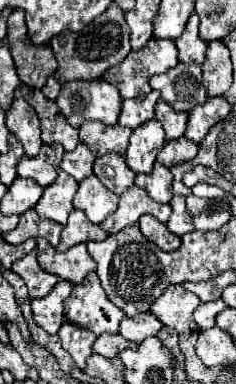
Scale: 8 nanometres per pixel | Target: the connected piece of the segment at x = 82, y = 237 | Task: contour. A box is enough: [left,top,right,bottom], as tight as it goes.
[57,209,103,251]

